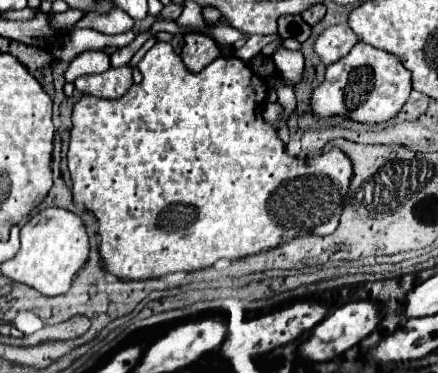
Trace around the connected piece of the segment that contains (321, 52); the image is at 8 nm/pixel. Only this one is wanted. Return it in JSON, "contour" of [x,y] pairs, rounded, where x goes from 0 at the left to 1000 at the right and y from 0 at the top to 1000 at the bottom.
{"contour":[[[779,62],[779,67],[760,67],[742,78],[728,94],[728,105],[719,110],[719,137],[742,174],[756,174],[769,158],[788,153],[815,110],[820,99],[811,99],[806,78],[797,78],[792,62]]]}

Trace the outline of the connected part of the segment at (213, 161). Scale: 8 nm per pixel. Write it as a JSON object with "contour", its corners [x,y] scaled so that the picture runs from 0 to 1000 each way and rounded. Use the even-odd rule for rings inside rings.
{"contour":[[[358,110],[331,153],[317,164],[317,185],[326,185],[326,217],[317,228],[299,228],[299,239],[258,271],[189,255],[185,271],[167,287],[167,346],[162,346],[162,383],[158,383],[158,458],[162,458],[162,517],[167,539],[194,550],[203,566],[217,571],[226,592],[226,684],[235,694],[240,727],[258,732],[272,748],[295,748],[295,753],[317,753],[317,748],[363,748],[381,732],[404,732],[404,727],[454,727],[468,716],[482,716],[500,694],[546,694],[564,684],[582,684],[600,668],[632,662],[660,635],[683,635],[705,619],[719,630],[751,630],[769,614],[774,603],[774,576],[788,544],[788,523],[797,507],[797,480],[801,480],[801,432],[788,410],[774,399],[760,399],[756,410],[728,416],[715,432],[701,426],[678,426],[651,410],[651,389],[637,373],[632,351],[600,319],[600,287],[605,287],[605,260],[610,260],[610,228],[600,223],[596,206],[587,206],[573,180],[523,147],[523,153],[500,153],[482,174],[473,174],[459,196],[436,196],[413,153],[395,137],[390,115],[368,115]]]}

